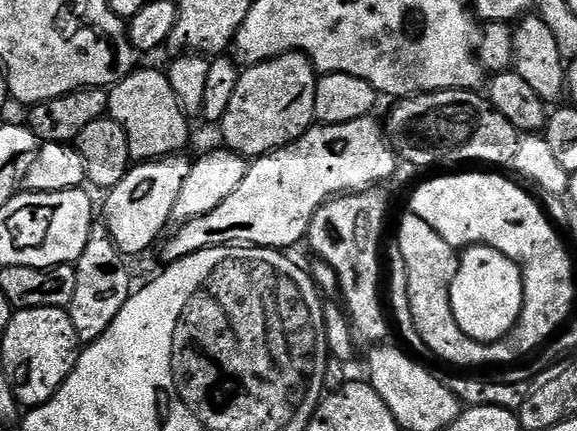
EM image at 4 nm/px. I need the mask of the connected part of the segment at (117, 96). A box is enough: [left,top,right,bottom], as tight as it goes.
[108,69,189,161]

